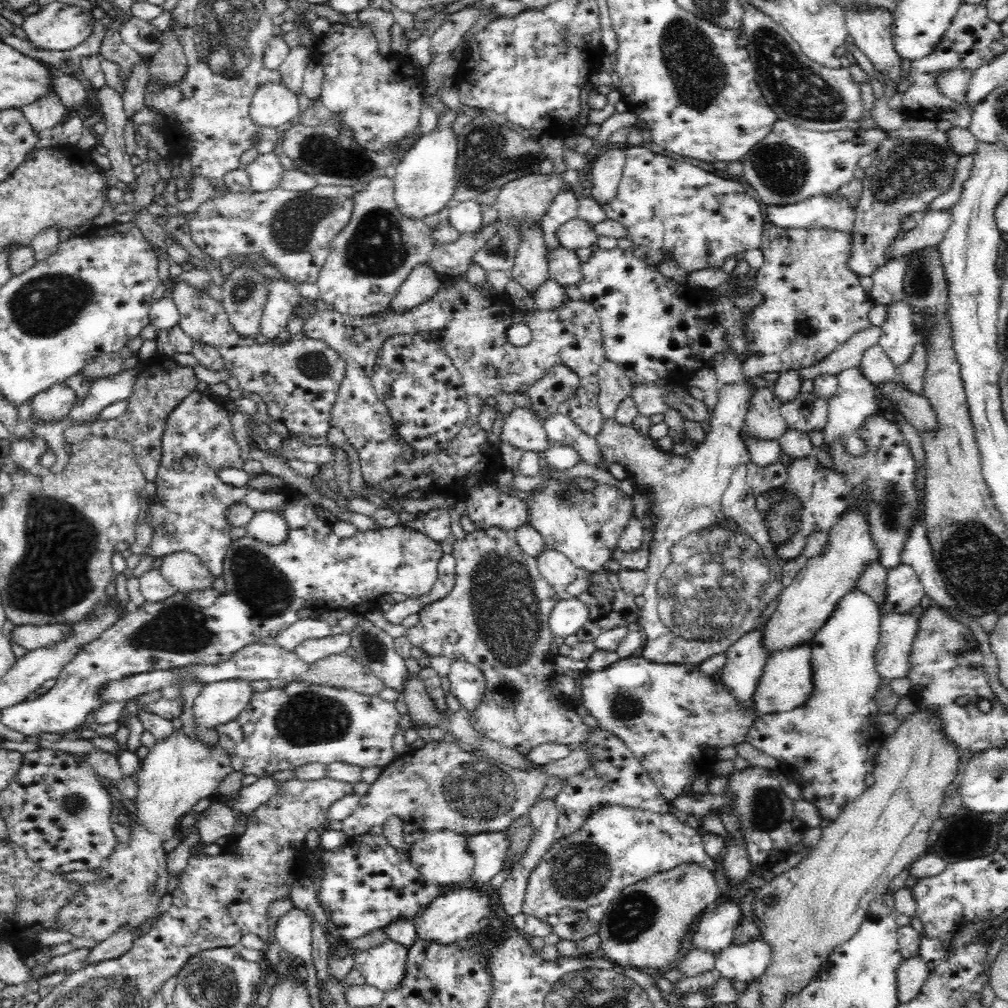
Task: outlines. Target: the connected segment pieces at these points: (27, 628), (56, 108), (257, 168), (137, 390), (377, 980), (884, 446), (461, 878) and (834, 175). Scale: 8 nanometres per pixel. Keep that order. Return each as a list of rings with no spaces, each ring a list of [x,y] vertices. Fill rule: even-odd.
[[[54,624],[47,625],[18,625],[12,630],[11,639],[14,644],[22,646],[24,650],[31,651],[40,647],[50,647],[54,643],[60,642],[69,632],[69,625]]]
[[[54,88],[48,94],[42,94],[40,100],[34,100],[34,104],[20,107],[34,132],[40,136],[47,134],[50,128],[65,120],[64,116],[68,116],[66,109]]]
[[[272,151],[259,154],[250,164],[246,165],[245,170],[251,183],[249,190],[268,192],[278,187],[285,169],[278,159],[278,151]]]
[[[155,354],[140,368],[132,395],[128,398],[127,410],[122,415],[108,420],[96,419],[87,425],[73,425],[63,431],[62,438],[68,444],[86,439],[90,434],[125,440],[134,447],[134,457],[146,480],[153,482],[156,480],[162,460],[162,432],[166,428],[166,418],[190,392],[195,390],[198,381],[192,367],[180,366],[172,357]]]
[[[389,938],[380,946],[356,952],[351,958],[356,968],[370,986],[390,992],[400,986],[406,974],[409,949]]]
[[[872,414],[866,418],[866,422],[860,428],[860,435],[866,440],[864,454],[854,457],[846,451],[844,443],[834,442],[826,446],[834,463],[832,470],[823,467],[813,456],[794,459],[787,466],[787,481],[783,486],[757,496],[756,507],[764,520],[769,513],[770,505],[786,493],[794,495],[800,501],[798,516],[796,516],[798,528],[795,529],[795,534],[787,541],[787,544],[781,545],[777,550],[777,555],[782,562],[800,555],[810,534],[830,532],[830,527],[837,521],[837,518],[849,509],[851,496],[866,487],[870,491],[870,498],[864,506],[864,511],[868,515],[871,538],[878,547],[879,562],[887,569],[894,568],[901,563],[900,552],[910,534],[910,527],[913,525],[913,518],[917,513],[919,503],[917,488],[915,488],[917,478],[915,458],[898,425],[885,417]]]
[[[439,830],[426,833],[422,840],[409,846],[412,864],[425,877],[429,884],[438,884],[443,891],[462,888],[466,882],[472,882],[474,857],[466,851],[466,836],[451,830]]]
[[[777,119],[772,132],[740,160],[743,177],[756,189],[764,204],[796,204],[811,196],[830,194],[848,184],[854,178],[854,170],[858,168],[862,156],[877,150],[886,135],[887,132],[879,127],[867,130],[815,131]]]

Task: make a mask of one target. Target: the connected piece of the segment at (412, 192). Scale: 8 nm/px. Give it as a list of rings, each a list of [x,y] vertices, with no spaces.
[[[444,127],[421,136],[395,164],[394,198],[402,215],[410,219],[440,213],[450,204],[457,182],[455,168],[458,158],[458,128]]]

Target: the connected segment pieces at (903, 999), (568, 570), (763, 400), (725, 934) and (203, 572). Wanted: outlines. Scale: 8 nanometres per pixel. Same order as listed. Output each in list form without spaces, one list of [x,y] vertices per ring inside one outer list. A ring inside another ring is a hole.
[[[919,956],[908,960],[904,959],[896,970],[899,1003],[906,1004],[910,999],[913,999],[924,986],[928,975],[928,965]]]
[[[546,546],[536,559],[541,575],[550,586],[565,589],[576,580],[578,567],[561,552]]]
[[[764,383],[754,392],[750,408],[745,416],[748,433],[758,440],[779,440],[789,429],[782,416],[782,403],[776,397],[775,390]]]
[[[723,898],[701,914],[693,935],[693,948],[718,954],[730,945],[734,931],[742,920],[740,905]]]
[[[174,552],[162,557],[163,561],[159,567],[160,573],[174,588],[176,593],[186,595],[190,590],[204,590],[212,588],[214,576],[210,569],[202,562],[199,556],[192,552]]]

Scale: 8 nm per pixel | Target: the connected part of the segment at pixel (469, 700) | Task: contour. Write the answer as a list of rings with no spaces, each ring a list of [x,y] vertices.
[[[464,659],[453,660],[450,673],[447,675],[450,691],[460,702],[461,708],[472,712],[485,695],[486,683],[482,671]]]

